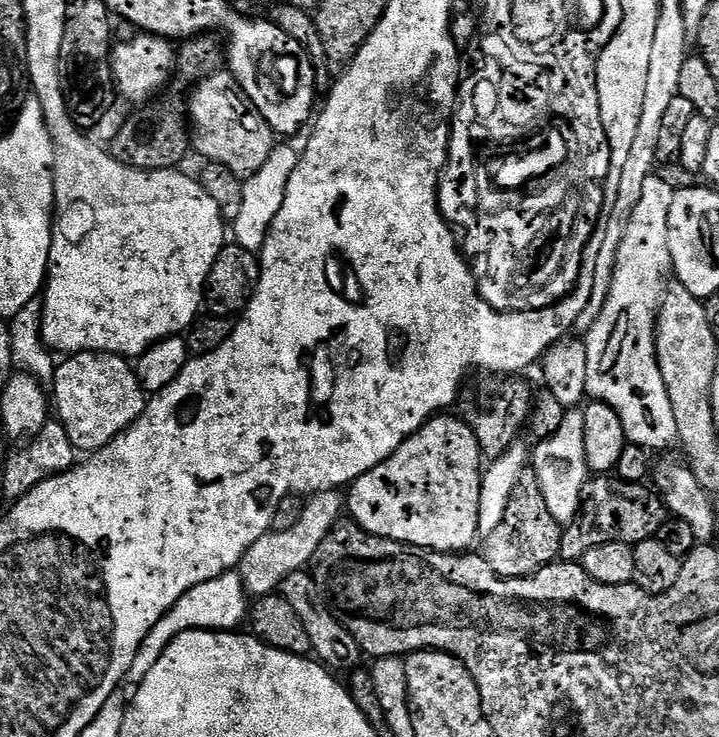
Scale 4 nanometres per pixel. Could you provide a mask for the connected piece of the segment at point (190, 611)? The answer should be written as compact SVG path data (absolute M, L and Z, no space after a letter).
M233 570L210 582L202 582L198 586L194 586L194 590L182 594L182 598L178 598L178 602L173 608L157 622L154 630L150 630L150 634L146 634L142 646L134 654L134 662L130 666L127 679L138 682L142 678L146 678L146 674L150 674L150 670L154 667L154 662L158 662L158 658L162 658L162 650L166 650L166 646L170 646L170 642L174 638L178 638L178 634L193 632L196 628L236 630L241 627L240 623L243 620L245 623L249 612L250 597L244 590L244 579L240 576L239 571Z

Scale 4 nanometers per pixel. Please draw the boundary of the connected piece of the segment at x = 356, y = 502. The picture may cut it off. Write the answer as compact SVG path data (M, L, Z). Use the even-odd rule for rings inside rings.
M437 414L431 420L427 420L418 431L412 436L408 436L402 442L402 446L398 446L398 450L394 450L392 456L387 456L378 466L374 466L366 474L362 474L358 479L352 481L346 492L346 512L351 519L356 521L359 528L365 528L370 534L381 536L382 538L390 538L394 542L402 542L410 546L418 546L419 548L433 548L436 552L455 552L463 553L479 537L479 492L482 477L482 453L480 443L474 434L474 430L468 425L467 420L459 415L448 416L452 414Z

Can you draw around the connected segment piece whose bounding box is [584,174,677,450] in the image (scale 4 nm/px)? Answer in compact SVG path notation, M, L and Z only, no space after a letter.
M659 174L646 178L642 186L642 198L638 201L638 206L634 206L630 226L626 226L622 246L618 246L618 258L606 306L602 314L598 314L598 322L594 322L584 340L588 396L592 400L600 400L603 404L610 405L618 414L618 418L622 418L622 426L629 441L649 450L668 448L677 443L674 410L670 410L670 394L666 394L666 382L662 380L662 370L656 361L656 319L660 304L664 301L666 281L669 279L667 276L672 272L668 223L670 206L674 202L676 191L677 189L668 185Z

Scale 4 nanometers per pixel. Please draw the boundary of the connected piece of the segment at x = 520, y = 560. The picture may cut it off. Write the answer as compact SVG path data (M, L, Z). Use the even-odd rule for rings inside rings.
M527 470L522 474L509 499L502 522L494 534L483 541L482 555L499 576L505 578L531 576L559 557L561 535L562 525L546 508L546 498L543 497L543 492L536 481L536 473Z

